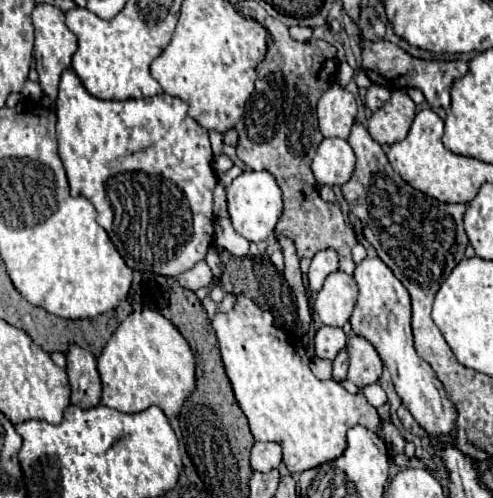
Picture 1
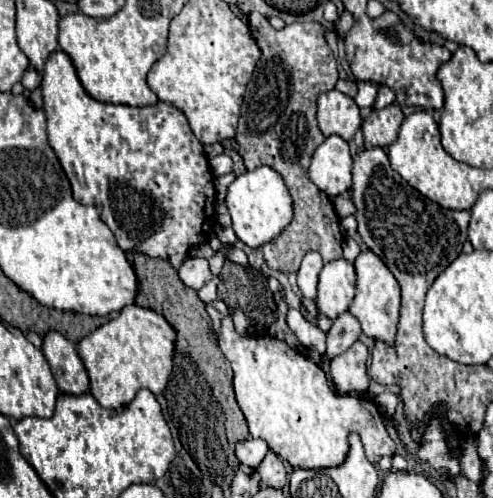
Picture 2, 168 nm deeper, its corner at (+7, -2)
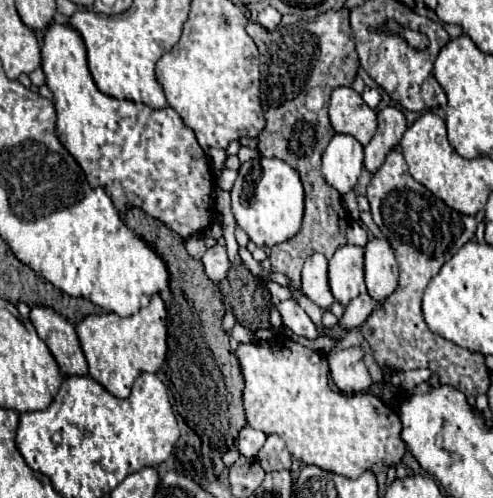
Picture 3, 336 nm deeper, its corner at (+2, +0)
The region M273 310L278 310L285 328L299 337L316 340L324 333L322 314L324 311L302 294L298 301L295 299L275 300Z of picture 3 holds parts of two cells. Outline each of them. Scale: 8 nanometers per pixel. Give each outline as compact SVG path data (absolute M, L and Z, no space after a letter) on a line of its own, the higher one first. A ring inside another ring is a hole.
M302 294L300 299L297 301L298 305L304 309L304 312L306 312L306 315L310 317L312 322L314 323L315 327L317 327L318 333L323 334L324 333L324 327L322 326L322 314L324 311L318 307L318 305L315 305L313 301L310 301L306 295Z
M295 299L275 300L272 309L278 310L282 323L292 334L310 340L316 340L321 336L310 317L306 315Z

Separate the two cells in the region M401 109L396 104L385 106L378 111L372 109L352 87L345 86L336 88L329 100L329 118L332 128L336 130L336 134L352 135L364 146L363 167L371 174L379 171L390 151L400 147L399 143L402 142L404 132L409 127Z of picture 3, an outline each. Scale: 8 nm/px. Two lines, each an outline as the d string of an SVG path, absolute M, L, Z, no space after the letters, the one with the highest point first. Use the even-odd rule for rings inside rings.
M338 87L329 100L329 118L336 134L352 135L362 146L368 145L377 128L377 110L372 109L352 87Z
M399 105L385 106L377 111L377 128L368 145L364 146L363 167L371 174L379 171L388 153L399 148L408 125Z

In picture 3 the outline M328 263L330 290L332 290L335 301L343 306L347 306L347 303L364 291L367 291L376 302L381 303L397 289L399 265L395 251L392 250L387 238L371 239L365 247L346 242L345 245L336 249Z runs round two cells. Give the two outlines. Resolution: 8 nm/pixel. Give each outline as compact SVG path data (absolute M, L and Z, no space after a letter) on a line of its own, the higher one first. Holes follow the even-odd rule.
M374 238L365 245L367 293L381 303L397 289L399 265L387 238Z
M346 242L328 260L330 290L335 301L347 306L367 290L365 284L365 247Z

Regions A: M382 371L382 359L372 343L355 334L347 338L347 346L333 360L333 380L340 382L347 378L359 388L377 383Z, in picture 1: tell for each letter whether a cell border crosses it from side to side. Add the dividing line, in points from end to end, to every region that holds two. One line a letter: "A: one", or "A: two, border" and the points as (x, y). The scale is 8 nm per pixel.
A: two, border (347, 346), (348, 365), (345, 372), (346, 377)

